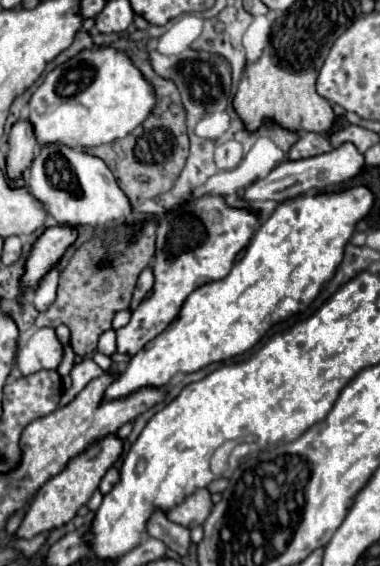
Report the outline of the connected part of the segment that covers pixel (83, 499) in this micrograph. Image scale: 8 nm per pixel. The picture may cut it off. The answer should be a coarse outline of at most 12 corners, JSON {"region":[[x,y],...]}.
{"region":[[110,434],[72,458],[28,506],[16,538],[56,530],[118,460]]}

